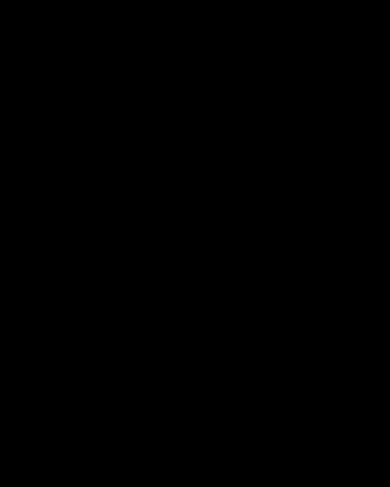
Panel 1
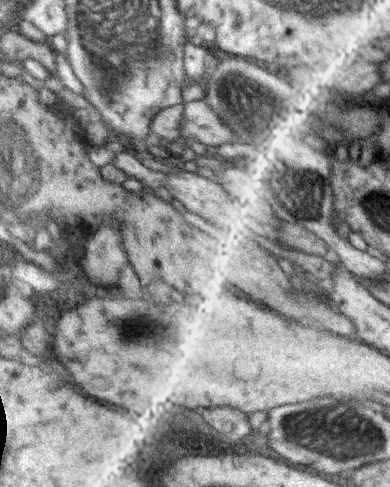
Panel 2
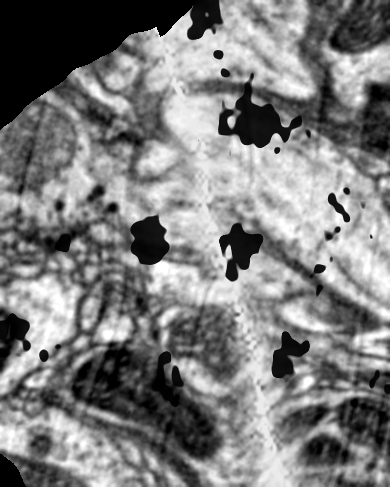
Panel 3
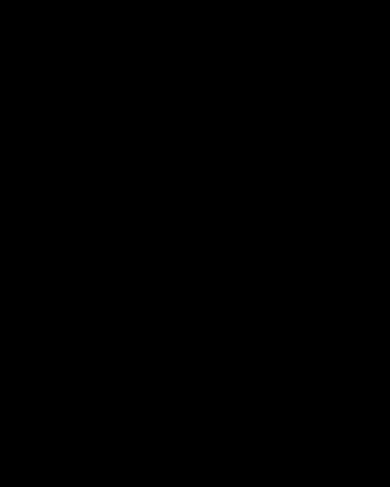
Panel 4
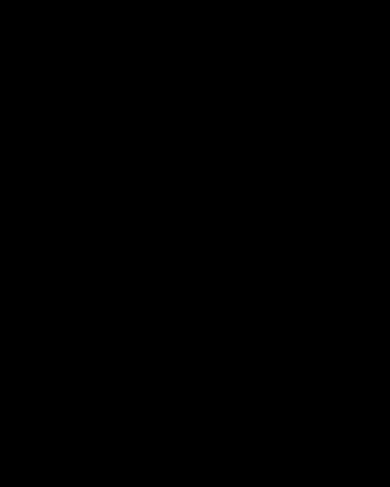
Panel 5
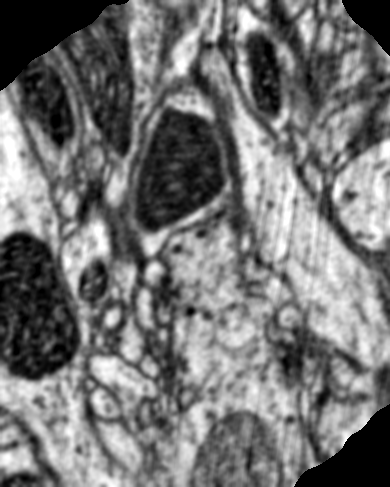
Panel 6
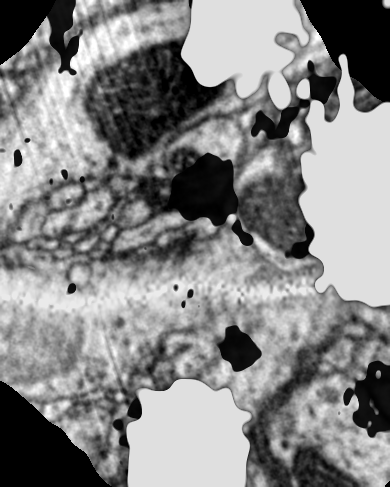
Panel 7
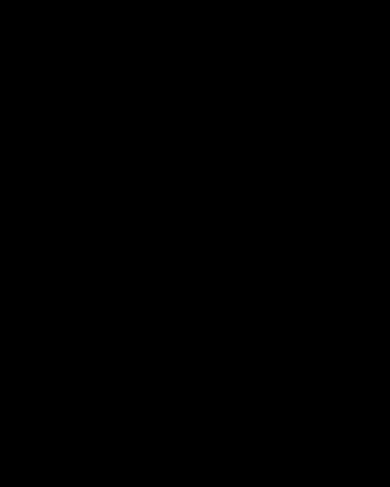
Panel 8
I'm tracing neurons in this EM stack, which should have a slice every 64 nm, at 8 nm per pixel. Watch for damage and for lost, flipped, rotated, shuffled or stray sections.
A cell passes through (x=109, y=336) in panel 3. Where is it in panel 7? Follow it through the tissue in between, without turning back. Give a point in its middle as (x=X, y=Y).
(x=84, y=217)

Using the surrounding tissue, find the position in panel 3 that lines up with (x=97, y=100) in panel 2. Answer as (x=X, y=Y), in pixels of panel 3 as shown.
(x=40, y=272)

